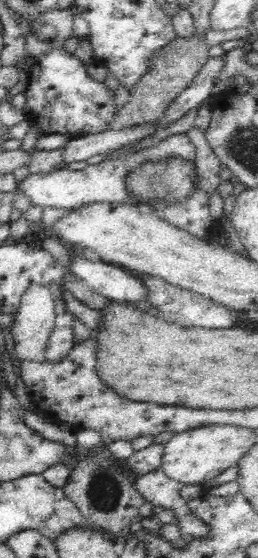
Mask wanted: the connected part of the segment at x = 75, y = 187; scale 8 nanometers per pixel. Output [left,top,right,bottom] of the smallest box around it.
[17,134,196,211]

